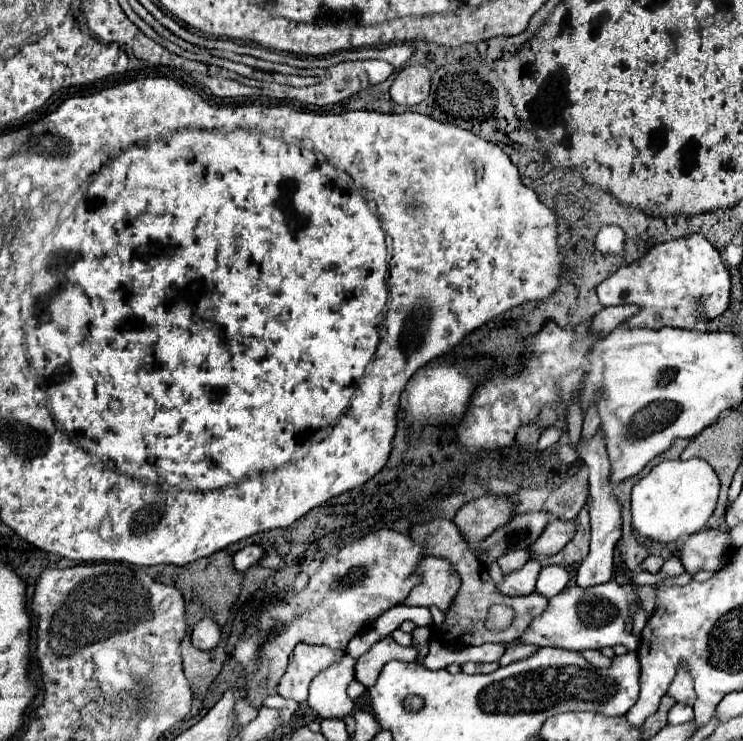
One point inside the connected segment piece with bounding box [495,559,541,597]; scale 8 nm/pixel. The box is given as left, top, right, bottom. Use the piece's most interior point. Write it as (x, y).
(521, 582)

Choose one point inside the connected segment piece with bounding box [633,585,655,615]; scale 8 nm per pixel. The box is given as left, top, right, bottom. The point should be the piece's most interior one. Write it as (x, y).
(644, 592)

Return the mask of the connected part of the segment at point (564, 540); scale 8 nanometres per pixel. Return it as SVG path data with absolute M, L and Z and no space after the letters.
M553 519L541 533L541 537L535 541L535 545L531 545L529 549L535 549L535 553L539 555L555 555L573 539L575 531L577 531L575 521Z

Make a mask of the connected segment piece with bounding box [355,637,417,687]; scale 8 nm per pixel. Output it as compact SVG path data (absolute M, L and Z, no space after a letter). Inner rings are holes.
M385 637L379 643L375 643L367 653L363 653L357 659L355 665L355 679L359 683L363 683L365 687L375 685L379 671L385 663L389 661L415 661L417 659L417 651L413 647L401 647L393 641L393 637Z

